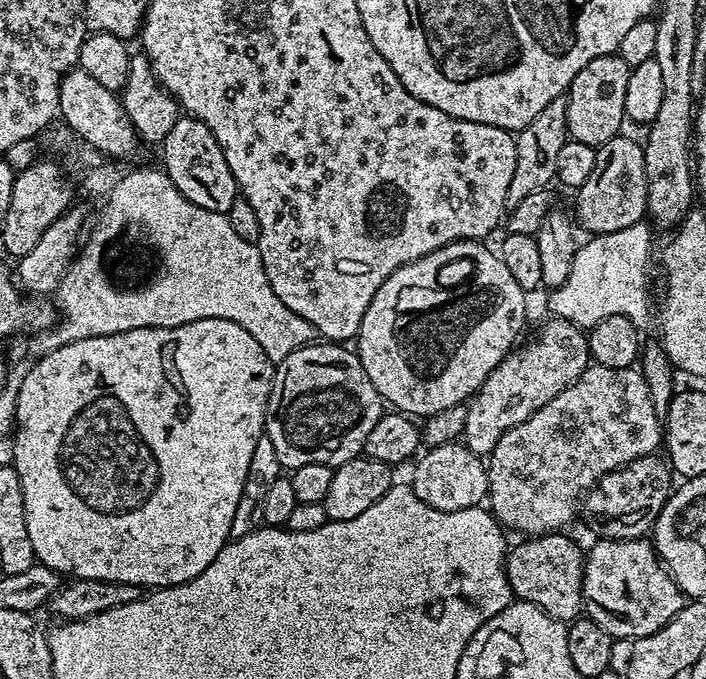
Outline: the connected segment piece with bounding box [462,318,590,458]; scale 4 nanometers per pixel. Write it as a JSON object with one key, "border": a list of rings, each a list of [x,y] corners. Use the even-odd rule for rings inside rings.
{"border":[[[548,318],[540,328],[540,333],[529,344],[521,343],[509,352],[482,382],[476,395],[467,401],[465,430],[462,443],[481,458],[487,457],[498,444],[500,436],[512,427],[526,422],[550,398],[558,398],[590,366],[588,337],[585,329],[565,320]]]}

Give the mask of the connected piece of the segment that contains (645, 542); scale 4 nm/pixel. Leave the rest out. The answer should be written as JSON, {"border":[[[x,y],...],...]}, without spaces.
{"border":[[[648,538],[639,540],[606,540],[595,541],[592,549],[587,549],[584,558],[584,604],[587,619],[592,620],[602,630],[618,640],[633,640],[646,634],[654,634],[654,630],[662,630],[666,622],[670,622],[682,611],[686,597],[676,583],[673,582],[668,569],[660,562],[656,549]]]}

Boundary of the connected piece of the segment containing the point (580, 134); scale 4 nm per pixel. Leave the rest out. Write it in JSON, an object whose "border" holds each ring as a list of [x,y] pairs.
{"border":[[[618,54],[599,56],[574,78],[567,90],[568,97],[568,134],[571,139],[586,142],[597,149],[610,138],[621,135],[623,124],[626,124],[624,107],[626,106],[626,82],[630,82],[632,69]]]}

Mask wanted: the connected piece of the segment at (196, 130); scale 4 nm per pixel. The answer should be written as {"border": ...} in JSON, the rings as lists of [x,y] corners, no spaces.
{"border":[[[184,114],[174,122],[174,130],[166,134],[162,145],[164,151],[163,171],[167,172],[170,182],[194,206],[202,210],[214,210],[227,213],[230,206],[238,199],[238,189],[230,166],[226,166],[226,154],[218,146],[218,138],[203,124],[192,116]]]}

